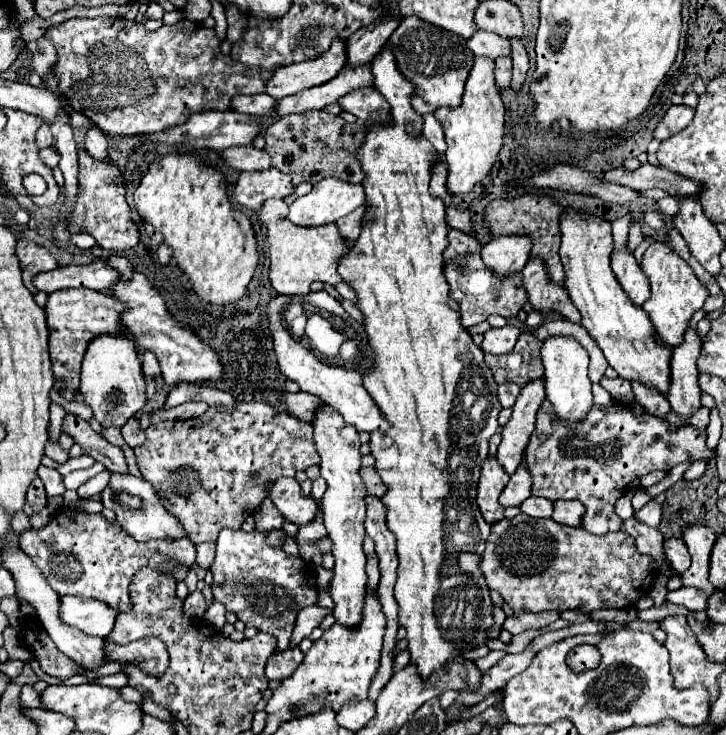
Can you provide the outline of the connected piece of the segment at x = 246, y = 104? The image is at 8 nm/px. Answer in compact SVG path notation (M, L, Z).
M252 94L252 96L232 96L232 110L240 114L272 114L276 100L268 94Z

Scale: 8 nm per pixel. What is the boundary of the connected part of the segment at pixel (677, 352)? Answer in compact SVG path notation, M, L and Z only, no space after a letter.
M690 328L684 334L684 342L680 348L672 350L672 388L668 392L668 402L672 412L682 420L688 420L700 404L700 386L698 386L698 370L696 360L700 356L702 340L696 334L696 328Z

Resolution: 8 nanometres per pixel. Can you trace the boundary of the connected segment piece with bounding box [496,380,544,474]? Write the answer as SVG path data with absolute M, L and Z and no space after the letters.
M542 380L528 382L520 390L520 396L516 398L516 404L512 408L512 418L502 428L502 442L496 454L496 460L502 464L502 468L508 474L514 474L524 458L528 436L534 432L536 412L540 410L542 402L544 402Z

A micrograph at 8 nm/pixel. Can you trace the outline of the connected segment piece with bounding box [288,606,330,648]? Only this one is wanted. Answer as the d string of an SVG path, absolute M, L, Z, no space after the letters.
M308 606L308 608L302 608L302 610L298 612L296 622L294 622L294 630L292 630L290 646L288 646L288 648L296 648L304 638L308 638L310 632L322 622L322 618L324 618L328 612L330 612L330 610L320 608L320 606Z

